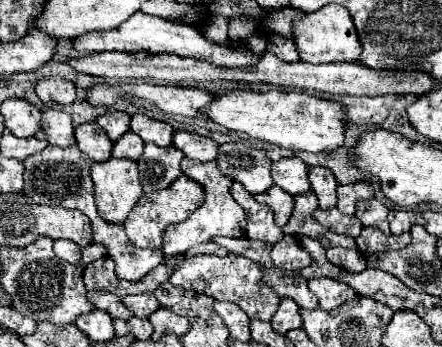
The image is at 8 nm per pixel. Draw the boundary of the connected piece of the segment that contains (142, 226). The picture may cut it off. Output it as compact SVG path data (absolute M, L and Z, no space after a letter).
M180 176L178 180L174 180L162 192L144 194L138 200L138 204L134 204L134 208L130 210L130 216L124 220L124 228L126 228L130 242L134 242L134 246L138 246L138 248L162 248L164 230L170 224L178 224L178 222L186 220L188 214L202 204L202 198L204 198L202 186L186 176Z

